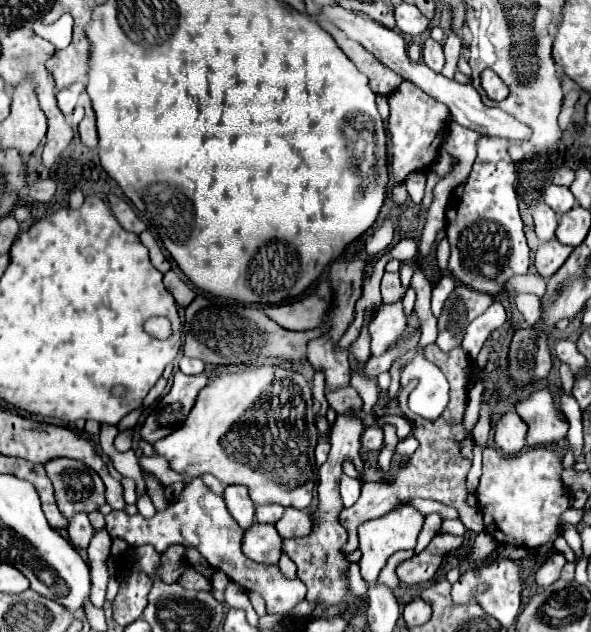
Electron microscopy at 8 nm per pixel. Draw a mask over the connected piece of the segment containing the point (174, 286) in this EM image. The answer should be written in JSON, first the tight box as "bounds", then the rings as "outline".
{"bounds":[163,271,195,307],"outline":[[[167,271],[165,277],[163,277],[163,283],[171,291],[171,295],[175,297],[175,301],[177,301],[179,307],[187,307],[195,299],[193,289],[189,289],[189,285],[185,281],[181,281],[175,271]]]}

